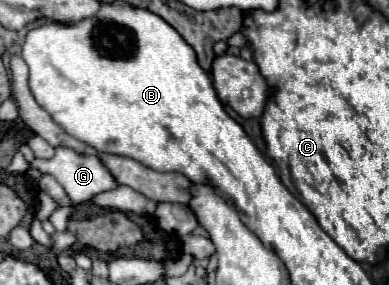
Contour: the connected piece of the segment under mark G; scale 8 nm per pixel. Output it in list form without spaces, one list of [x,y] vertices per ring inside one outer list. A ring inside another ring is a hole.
[[[57,147],[53,159],[49,159],[49,161],[45,161],[45,159],[37,161],[35,159],[33,167],[37,167],[41,173],[53,175],[61,183],[61,187],[65,189],[65,193],[67,193],[73,207],[91,201],[99,193],[105,193],[105,191],[111,191],[111,189],[119,187],[113,173],[103,165],[103,161],[97,155],[83,155],[83,153],[77,153],[69,147]]]

